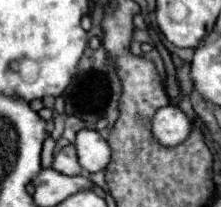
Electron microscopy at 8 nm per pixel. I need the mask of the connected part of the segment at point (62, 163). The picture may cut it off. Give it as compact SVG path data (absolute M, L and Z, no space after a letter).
M66 145L66 147L62 147L62 149L56 153L54 163L52 163L52 169L60 171L60 173L64 173L64 175L80 175L80 173L82 173L74 145Z

